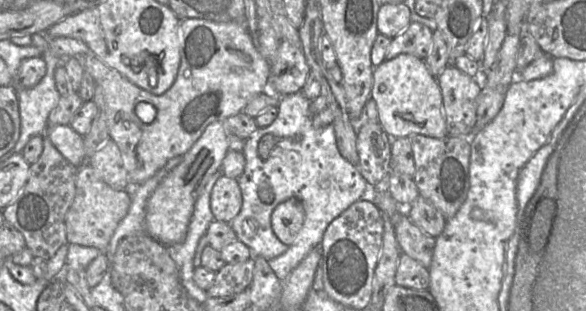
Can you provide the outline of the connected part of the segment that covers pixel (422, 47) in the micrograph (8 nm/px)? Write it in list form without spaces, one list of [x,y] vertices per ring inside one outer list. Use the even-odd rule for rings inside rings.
[[[411,22],[403,33],[391,40],[385,52],[385,60],[399,54],[410,54],[425,60],[432,49],[432,42],[433,31],[421,23]]]

